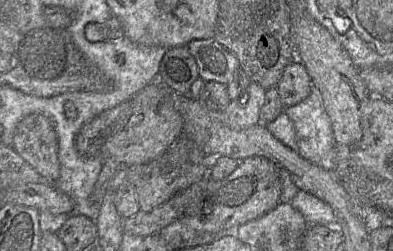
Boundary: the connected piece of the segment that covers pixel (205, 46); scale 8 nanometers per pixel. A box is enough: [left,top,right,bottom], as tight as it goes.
[186,38,240,85]

